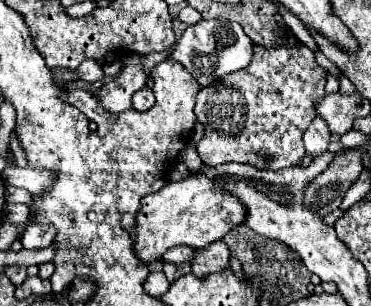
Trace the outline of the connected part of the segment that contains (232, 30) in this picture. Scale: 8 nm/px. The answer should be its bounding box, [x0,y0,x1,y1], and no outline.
[169,19,253,87]

